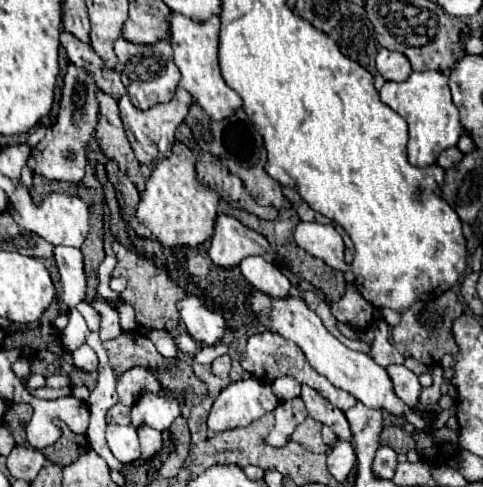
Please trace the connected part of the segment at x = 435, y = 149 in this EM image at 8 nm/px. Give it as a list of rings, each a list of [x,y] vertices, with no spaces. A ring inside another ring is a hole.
[[[413,72],[405,82],[385,82],[385,86],[381,88],[381,102],[387,104],[391,110],[395,110],[407,124],[409,124],[409,144],[407,144],[407,156],[409,162],[417,168],[425,168],[435,164],[437,156],[449,148],[455,146],[463,128],[459,124],[459,112],[455,108],[455,104],[451,102],[451,92],[449,92],[449,84],[447,84],[447,76],[441,72]]]

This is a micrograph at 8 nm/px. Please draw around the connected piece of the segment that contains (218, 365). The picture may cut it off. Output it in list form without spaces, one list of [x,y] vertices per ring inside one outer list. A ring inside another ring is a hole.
[[[223,354],[219,358],[213,360],[213,374],[221,376],[221,378],[227,378],[229,376],[229,370],[231,370],[231,356],[229,354]]]

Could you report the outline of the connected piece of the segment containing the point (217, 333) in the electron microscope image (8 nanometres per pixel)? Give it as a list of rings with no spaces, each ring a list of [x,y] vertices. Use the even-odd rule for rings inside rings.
[[[187,296],[177,302],[179,316],[187,326],[187,332],[195,342],[215,344],[221,340],[225,330],[225,320],[221,314],[211,312],[197,296]]]

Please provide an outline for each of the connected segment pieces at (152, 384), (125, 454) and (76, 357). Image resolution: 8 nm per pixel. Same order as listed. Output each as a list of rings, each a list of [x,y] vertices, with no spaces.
[[[135,366],[127,370],[117,382],[119,400],[139,400],[147,392],[159,392],[161,384],[157,378],[143,366]]]
[[[107,426],[107,444],[121,464],[135,462],[141,456],[137,430],[133,426]]]
[[[87,344],[79,346],[75,352],[73,352],[73,362],[77,368],[81,370],[87,370],[87,372],[95,372],[97,366],[99,366],[99,360],[97,360],[97,354],[93,352],[93,348],[89,348]]]

